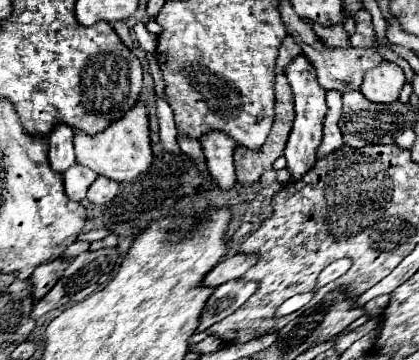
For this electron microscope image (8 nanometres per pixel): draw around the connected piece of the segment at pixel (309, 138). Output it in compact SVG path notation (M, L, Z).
M299 53L297 57L291 59L291 63L285 67L285 77L293 93L295 119L283 155L287 159L287 169L291 173L291 179L295 181L295 177L303 177L317 161L315 151L321 145L321 137L323 137L321 127L323 127L323 117L327 113L327 105L325 105L325 89L321 89L321 85L317 83L317 71L305 53Z

